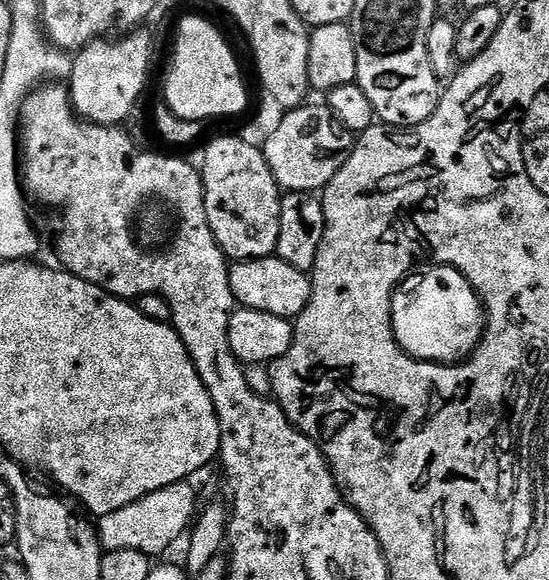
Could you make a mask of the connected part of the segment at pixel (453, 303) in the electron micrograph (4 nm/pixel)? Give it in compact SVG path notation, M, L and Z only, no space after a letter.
M444 265L430 266L430 271L425 271L422 275L418 273L410 274L408 277L401 280L396 291L393 292L393 335L397 339L397 344L400 345L402 351L406 355L422 360L426 363L443 363L452 365L458 361L464 360L481 341L483 334L483 304L477 297L477 292L473 290L473 286L466 281L465 278L454 267L446 267Z

